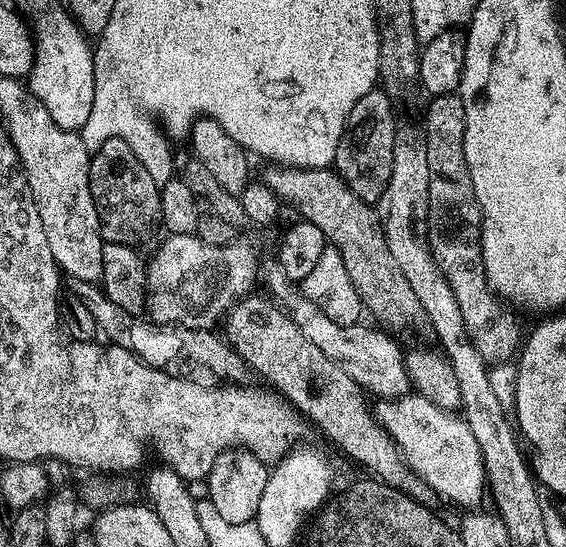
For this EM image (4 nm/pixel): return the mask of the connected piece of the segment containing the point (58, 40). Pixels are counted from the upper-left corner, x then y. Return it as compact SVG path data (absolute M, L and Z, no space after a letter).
M72 23L51 24L43 33L38 33L35 45L36 63L29 78L29 87L44 101L57 126L70 132L81 129L89 122L89 110L93 110L93 102L97 98L95 92L95 56L91 53L88 37L79 31Z

